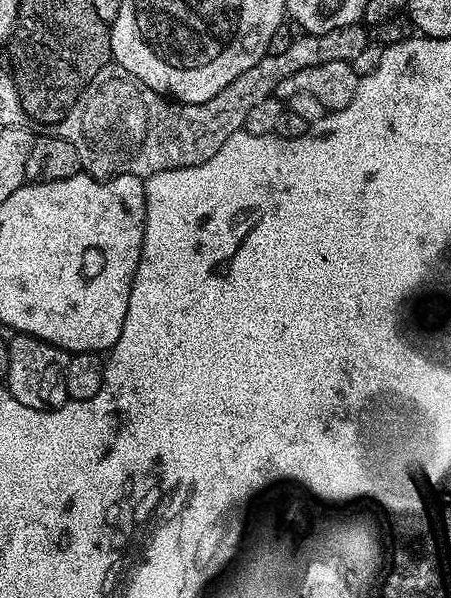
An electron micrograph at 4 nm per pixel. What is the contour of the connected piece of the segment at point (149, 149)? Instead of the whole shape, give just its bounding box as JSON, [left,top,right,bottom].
[52,24,368,179]

